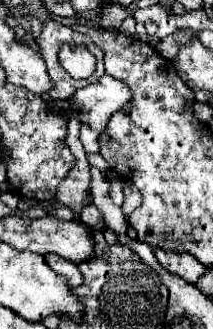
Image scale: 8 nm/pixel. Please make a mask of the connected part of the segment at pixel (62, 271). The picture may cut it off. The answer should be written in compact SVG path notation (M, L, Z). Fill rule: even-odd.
M46 255L46 261L50 263L50 267L52 267L58 275L64 275L64 277L70 281L72 287L80 287L80 283L84 281L82 275L80 275L80 271L78 271L78 267L76 267L76 263L72 263L72 261L68 261L68 259L62 259L62 257L58 257L58 255Z

